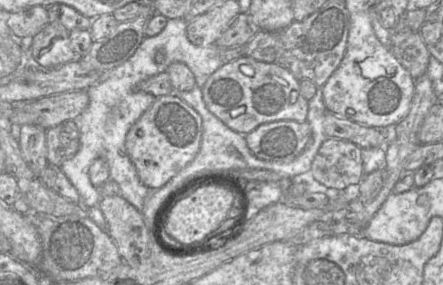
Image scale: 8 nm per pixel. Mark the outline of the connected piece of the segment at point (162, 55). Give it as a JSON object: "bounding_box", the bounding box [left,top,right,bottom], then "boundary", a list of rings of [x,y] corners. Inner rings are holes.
{"bounding_box":[60,18,224,229],"boundary":[[[184,18],[168,19],[160,33],[146,37],[127,61],[104,73],[98,83],[87,89],[89,104],[75,119],[80,132],[80,148],[74,157],[60,166],[60,169],[78,191],[81,204],[89,208],[89,217],[103,229],[106,229],[106,220],[98,206],[102,198],[100,188],[92,185],[88,173],[89,167],[96,159],[103,158],[107,162],[110,179],[118,184],[120,195],[139,211],[150,191],[140,181],[125,149],[128,130],[156,99],[152,94],[137,90],[139,83],[166,72],[172,63],[184,63],[192,71],[196,85],[201,88],[210,75],[224,64],[221,58],[222,48],[217,44],[196,46],[189,41],[186,32],[187,23]]]}

